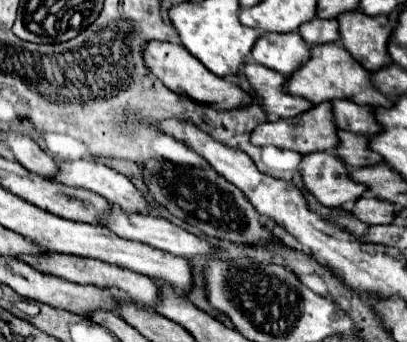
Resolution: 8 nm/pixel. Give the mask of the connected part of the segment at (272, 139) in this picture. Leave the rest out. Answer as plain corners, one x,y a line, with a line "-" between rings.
320,103
316,107
312,107
312,111
306,111
306,115
294,117
294,119
278,119
272,123
262,123
254,129
252,133
252,145
274,145
280,149
290,149
290,151
298,151
302,155
308,153
316,153
316,151
328,151
328,149
336,149
340,139
338,139
338,125
334,121
332,115
332,103

